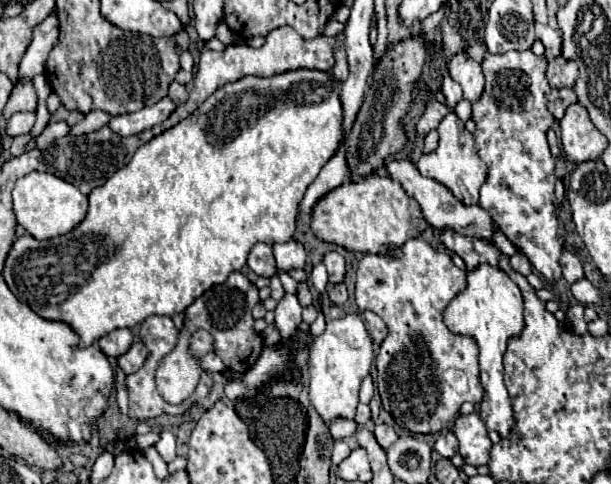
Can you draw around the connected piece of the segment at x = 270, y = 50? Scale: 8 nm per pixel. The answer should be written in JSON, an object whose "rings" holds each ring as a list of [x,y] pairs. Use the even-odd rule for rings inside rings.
{"rings":[[[289,25],[285,27],[277,27],[273,29],[265,43],[259,49],[253,49],[249,45],[227,45],[223,51],[203,51],[201,53],[201,61],[199,61],[199,69],[195,73],[195,85],[189,93],[189,99],[179,105],[175,109],[175,113],[166,120],[151,129],[152,136],[155,137],[167,130],[167,127],[179,123],[181,119],[185,119],[187,115],[191,115],[211,93],[215,93],[219,87],[233,83],[245,75],[259,75],[259,77],[271,77],[277,73],[285,73],[291,69],[319,69],[319,71],[329,71],[335,65],[335,53],[333,53],[333,45],[335,45],[335,37],[317,37],[317,39],[303,39],[299,37],[299,33],[295,33],[295,29],[291,29]]]}

